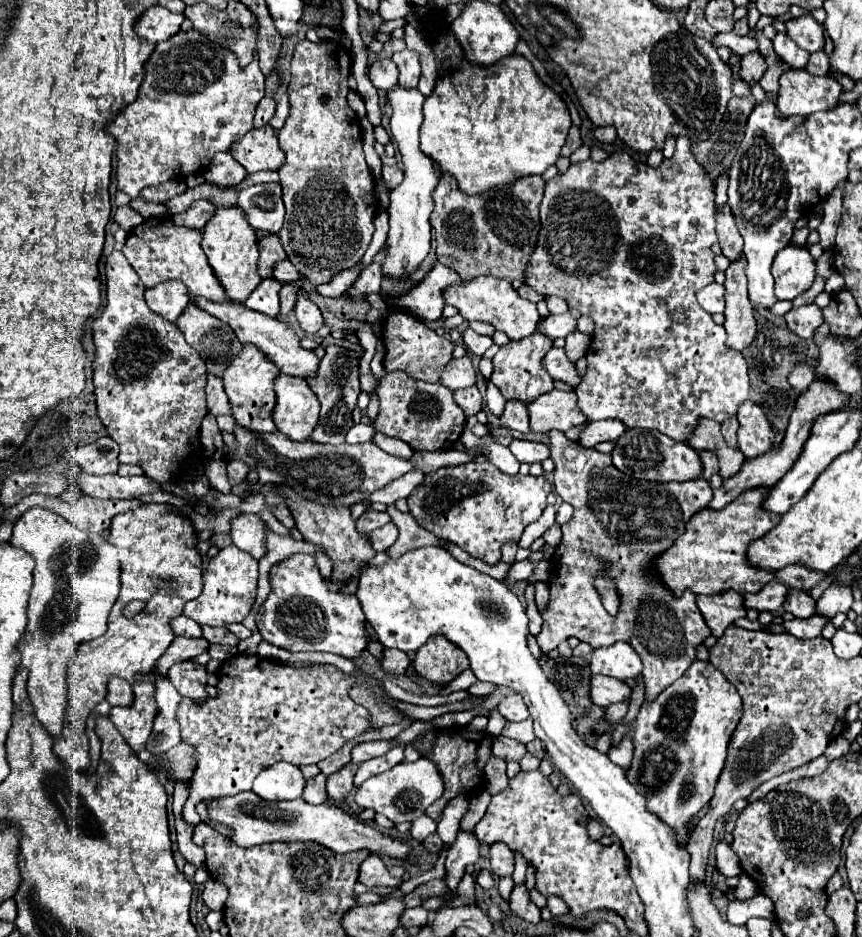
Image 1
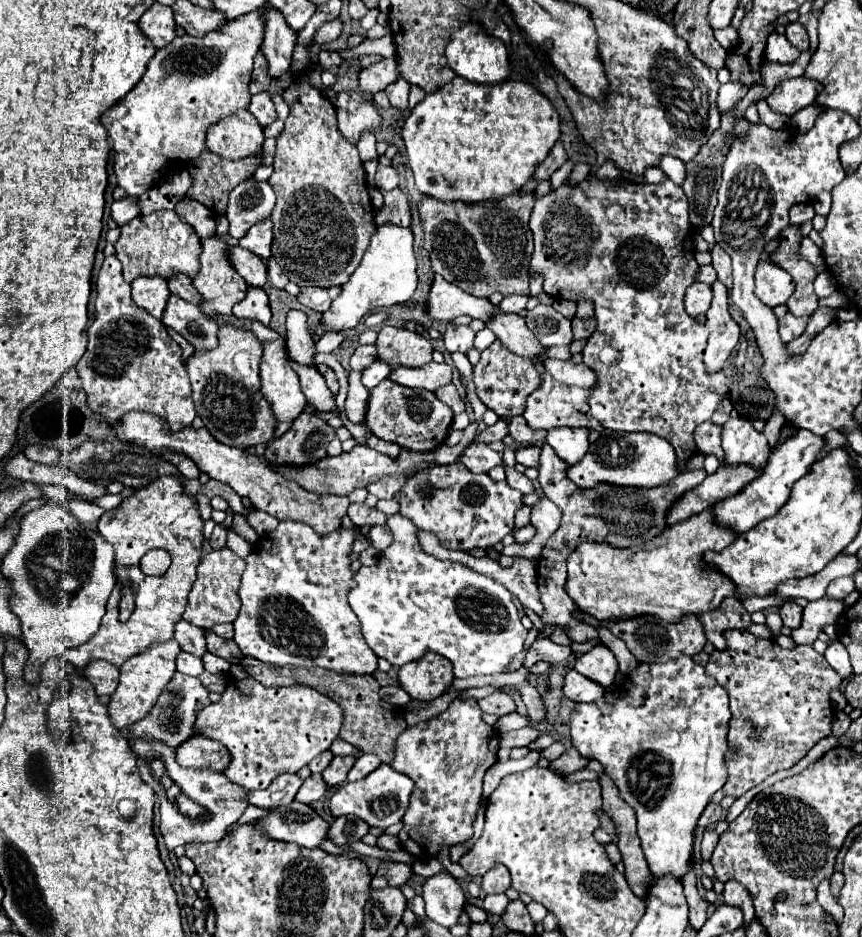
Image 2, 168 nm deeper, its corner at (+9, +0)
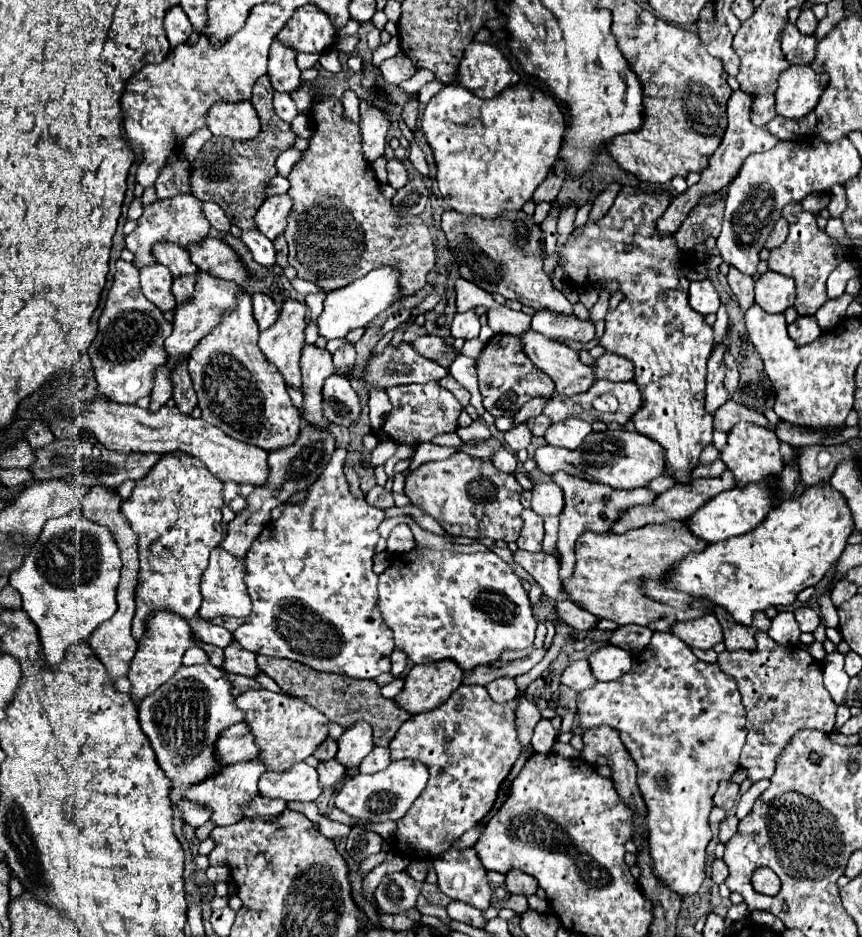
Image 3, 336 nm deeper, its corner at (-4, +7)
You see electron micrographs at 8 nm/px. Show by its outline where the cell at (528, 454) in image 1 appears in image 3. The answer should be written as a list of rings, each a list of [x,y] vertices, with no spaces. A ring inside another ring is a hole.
[[[614,429],[614,431],[604,431],[604,433],[592,433],[584,441],[584,445],[576,451],[552,447],[552,445],[542,445],[536,449],[534,459],[546,475],[552,475],[556,471],[566,471],[576,477],[586,477],[594,479],[598,483],[606,483],[614,489],[636,489],[636,487],[646,487],[652,479],[660,477],[666,471],[666,459],[664,459],[664,449],[660,443],[648,439],[646,435],[640,435],[638,431],[628,431],[628,429]]]

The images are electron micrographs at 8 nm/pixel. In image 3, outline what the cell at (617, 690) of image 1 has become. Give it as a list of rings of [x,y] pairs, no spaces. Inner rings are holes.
[[[586,659],[574,661],[564,673],[562,673],[562,683],[568,685],[574,691],[584,691],[588,687],[596,685],[596,677],[592,675],[592,669],[588,667]]]

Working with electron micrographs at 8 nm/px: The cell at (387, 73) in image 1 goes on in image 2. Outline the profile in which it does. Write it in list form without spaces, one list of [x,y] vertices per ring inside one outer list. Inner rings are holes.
[[[383,58],[359,74],[359,88],[367,94],[377,94],[379,90],[385,90],[389,84],[397,82],[399,72],[395,66],[395,58]]]

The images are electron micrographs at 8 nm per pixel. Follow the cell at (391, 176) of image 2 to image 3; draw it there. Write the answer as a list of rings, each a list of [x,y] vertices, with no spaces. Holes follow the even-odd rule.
[[[390,159],[388,161],[388,183],[394,189],[400,189],[400,187],[404,187],[408,183],[408,171],[402,165],[400,159]]]

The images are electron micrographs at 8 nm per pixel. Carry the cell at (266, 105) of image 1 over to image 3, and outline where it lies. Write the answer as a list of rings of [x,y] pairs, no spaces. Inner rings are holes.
[[[278,91],[274,93],[274,109],[276,109],[276,115],[280,119],[284,119],[286,123],[290,123],[298,115],[292,97],[290,95],[284,95],[284,93],[278,93]]]

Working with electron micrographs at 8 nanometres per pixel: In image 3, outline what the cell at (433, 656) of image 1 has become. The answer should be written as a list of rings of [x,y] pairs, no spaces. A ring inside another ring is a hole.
[[[442,659],[428,665],[414,665],[404,679],[404,691],[396,695],[400,707],[408,713],[424,713],[442,705],[456,687],[462,685],[464,671],[452,663],[452,659]]]

